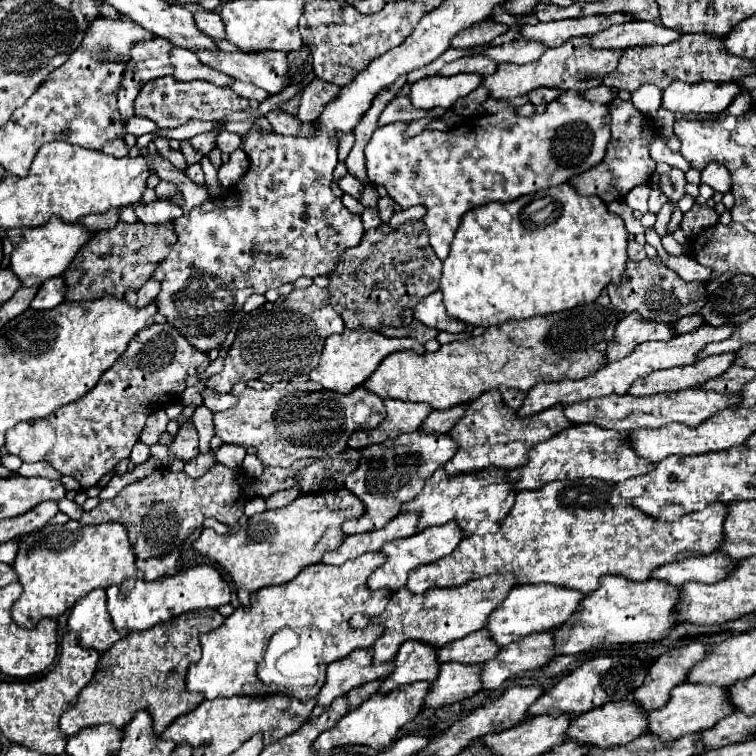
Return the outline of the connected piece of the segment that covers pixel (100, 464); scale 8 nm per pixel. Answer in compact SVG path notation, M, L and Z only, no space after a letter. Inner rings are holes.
M152 324L140 330L126 352L114 362L110 370L100 376L100 382L80 398L80 402L70 402L56 410L56 414L48 414L48 418L34 418L32 422L20 422L6 434L6 450L22 458L22 462L40 462L46 460L60 474L68 474L78 480L78 484L86 490L100 482L104 474L108 474L120 460L128 458L132 446L140 440L140 432L146 426L146 418L164 406L166 402L178 400L186 388L186 378L198 376L208 368L208 354L196 350L174 326L168 324Z

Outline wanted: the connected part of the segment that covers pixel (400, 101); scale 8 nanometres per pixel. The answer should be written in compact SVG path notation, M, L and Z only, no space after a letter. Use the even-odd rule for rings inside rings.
M396 96L380 114L378 124L390 124L390 122L412 122L420 118L438 118L444 116L448 110L416 110L412 102L408 102L408 96Z

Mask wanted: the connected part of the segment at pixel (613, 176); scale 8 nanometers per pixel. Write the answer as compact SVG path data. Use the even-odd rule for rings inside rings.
M616 98L610 106L610 116L612 116L612 140L606 148L606 156L600 164L590 168L588 172L582 172L580 176L570 178L570 186L576 188L578 194L582 196L600 196L604 202L614 202L614 200L624 200L624 196L642 184L648 184L650 176L654 174L656 162L650 156L648 144L650 138L654 136L654 130L646 126L646 118L640 110L634 108L634 104L628 100Z

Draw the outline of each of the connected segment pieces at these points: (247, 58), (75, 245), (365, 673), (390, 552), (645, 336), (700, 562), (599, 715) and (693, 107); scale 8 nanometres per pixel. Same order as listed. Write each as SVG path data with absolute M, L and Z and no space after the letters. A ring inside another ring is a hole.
M196 52L198 58L214 70L236 80L252 82L270 94L280 94L288 82L288 58L280 52L248 54L248 52Z
M52 218L52 222L40 226L40 228L10 228L6 230L8 238L14 244L12 250L12 272L20 278L20 282L24 286L40 286L44 280L54 278L54 276L62 276L70 262L74 260L74 256L78 254L78 250L92 240L92 230L88 230L82 224L66 224L60 222L60 218Z
M370 648L356 650L348 658L340 658L336 662L328 664L326 682L318 694L318 704L316 704L310 720L320 716L332 704L334 698L344 696L352 688L362 686L366 682L386 678L390 672L392 672L392 662L386 662L384 666L376 666L372 662L372 650Z
M448 522L444 526L432 526L428 530L422 530L420 534L414 534L410 538L388 542L388 546L382 548L384 554L388 556L388 560L386 560L386 564L382 568L378 568L376 572L370 574L368 588L370 590L380 590L380 588L398 590L398 588L406 586L406 580L408 580L410 570L414 570L420 564L432 564L432 562L448 556L460 544L460 540L462 540L460 526L456 526L456 522Z
M628 314L616 328L614 340L608 344L608 362L628 356L638 344L650 340L670 340L676 336L674 324L652 322L640 314Z
M708 554L698 558L684 558L680 562L664 564L652 572L652 578L670 582L674 586L682 586L684 582L698 580L698 582L720 582L728 570L736 566L736 560L724 558L724 554Z
M608 702L604 706L598 706L596 710L578 714L570 728L568 728L568 740L580 744L580 746L596 746L596 748L612 748L620 744L628 744L634 738L648 732L648 718L646 710L640 708L634 702Z
M672 82L672 86L664 90L662 106L670 112L718 114L724 112L740 92L742 86L736 82Z

